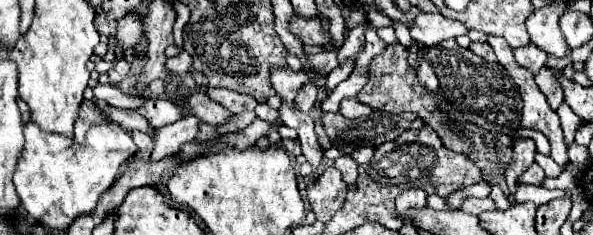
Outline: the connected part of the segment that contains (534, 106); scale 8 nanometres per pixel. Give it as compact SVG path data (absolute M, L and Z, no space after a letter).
M488 35L488 43L492 45L492 49L494 49L498 61L504 65L504 69L508 71L508 75L510 75L510 77L516 81L516 85L520 87L520 97L522 97L522 101L524 101L522 121L520 121L522 129L532 129L532 131L540 131L540 133L544 133L544 135L548 137L548 141L550 141L550 147L552 147L550 157L552 157L558 165L564 167L564 165L568 163L568 147L566 147L566 143L564 143L564 135L562 135L562 127L560 127L558 113L550 109L550 105L548 105L548 101L546 101L544 93L536 87L536 83L534 83L534 75L532 75L526 67L520 67L520 65L516 63L514 53L512 53L510 45L504 41L504 37L490 37L490 35Z

